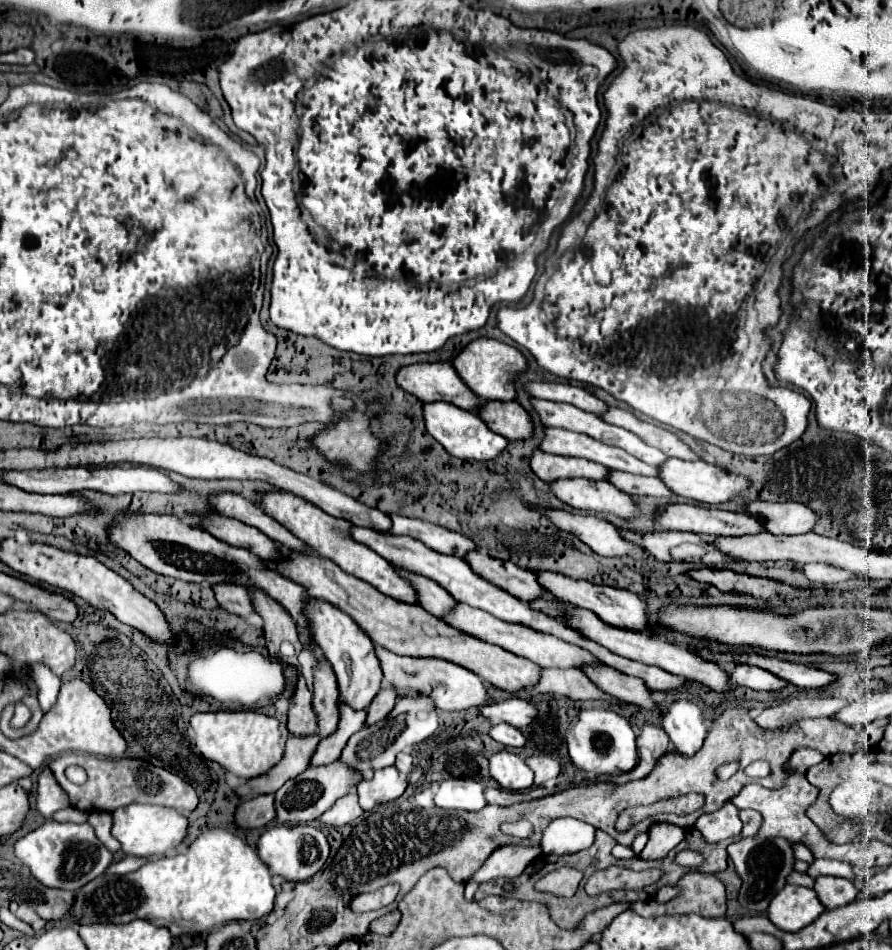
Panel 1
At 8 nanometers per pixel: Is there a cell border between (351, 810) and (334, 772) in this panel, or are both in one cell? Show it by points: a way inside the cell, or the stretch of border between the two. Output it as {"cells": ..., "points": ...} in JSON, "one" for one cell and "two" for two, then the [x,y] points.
{"cells":"two","points":[[319,822],[321,815],[328,811],[337,799],[355,791]]}

